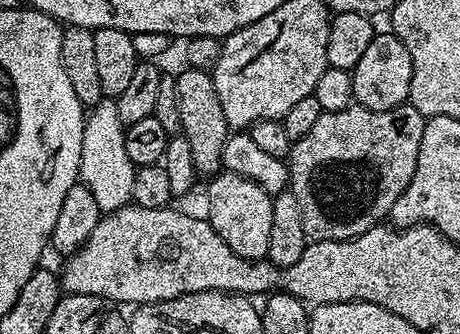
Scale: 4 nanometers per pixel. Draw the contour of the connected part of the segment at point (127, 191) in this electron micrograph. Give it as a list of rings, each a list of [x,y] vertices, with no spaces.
[[[112,98],[102,99],[91,105],[84,118],[79,183],[87,186],[90,194],[94,194],[94,202],[98,202],[100,211],[104,214],[133,203],[134,174],[138,166],[130,162],[130,154],[126,154],[125,127],[122,118],[118,118],[118,106]]]

